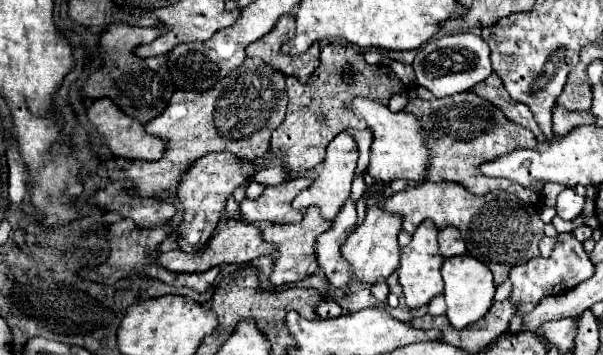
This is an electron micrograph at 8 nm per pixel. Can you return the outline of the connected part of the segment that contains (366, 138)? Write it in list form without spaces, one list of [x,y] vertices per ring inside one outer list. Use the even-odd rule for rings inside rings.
[[[348,128],[348,132],[356,138],[356,144],[358,144],[358,150],[360,150],[360,160],[358,160],[358,174],[368,166],[368,158],[370,158],[370,144],[372,144],[372,132],[368,132],[368,130],[362,130],[362,132],[358,132],[358,130],[352,130],[352,128]]]

